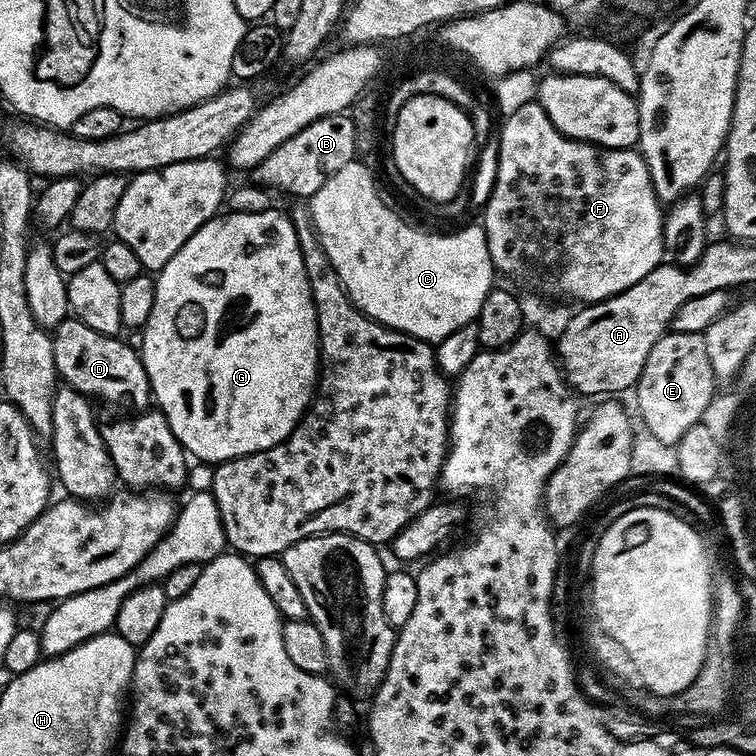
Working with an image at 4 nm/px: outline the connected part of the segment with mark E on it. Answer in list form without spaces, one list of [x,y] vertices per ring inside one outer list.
[[[665,332],[658,342],[654,342],[654,350],[650,350],[646,366],[642,366],[636,388],[643,427],[660,442],[675,446],[690,426],[703,421],[704,411],[718,392],[718,381],[706,354],[704,333]]]

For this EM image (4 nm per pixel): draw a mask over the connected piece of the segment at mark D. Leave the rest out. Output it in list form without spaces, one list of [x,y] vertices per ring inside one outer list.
[[[65,318],[61,324],[56,325],[51,337],[56,375],[67,387],[78,390],[93,401],[105,400],[106,403],[113,404],[116,408],[124,408],[120,410],[127,410],[132,414],[145,411],[153,403],[150,378],[146,374],[146,366],[140,353],[133,345],[131,348],[126,341],[120,340],[119,335],[107,336],[98,330],[90,330],[90,326],[86,326],[81,320]]]

